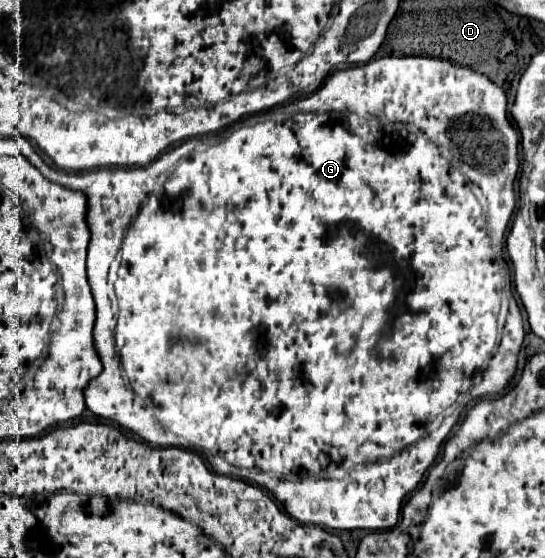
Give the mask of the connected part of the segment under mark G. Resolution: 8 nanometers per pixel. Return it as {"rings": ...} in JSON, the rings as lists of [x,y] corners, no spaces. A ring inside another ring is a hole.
{"rings":[[[386,56],[386,57],[383,57],[383,58],[380,58],[380,60],[370,60],[370,62],[368,62],[368,64],[362,64],[362,66],[350,66],[350,68],[346,68],[346,70],[338,70],[338,72],[336,72],[336,74],[332,74],[332,76],[330,76],[330,78],[328,78],[328,82],[326,82],[326,84],[324,84],[324,86],[322,86],[322,88],[320,88],[320,90],[316,90],[316,92],[314,92],[314,94],[310,94],[310,96],[306,96],[306,98],[300,98],[300,100],[294,100],[294,102],[290,102],[290,104],[284,104],[284,106],[278,106],[278,108],[274,108],[274,110],[270,110],[270,118],[266,118],[266,116],[252,116],[252,118],[244,118],[244,120],[242,120],[242,122],[238,122],[238,124],[234,124],[234,126],[230,126],[230,128],[226,128],[226,130],[224,130],[224,132],[220,132],[220,134],[212,134],[212,136],[204,136],[204,138],[194,138],[194,140],[188,140],[188,142],[184,142],[184,144],[180,144],[180,146],[178,146],[178,148],[172,148],[172,150],[170,150],[170,152],[166,152],[166,154],[162,154],[162,156],[160,156],[160,158],[158,158],[158,160],[154,160],[154,162],[152,162],[152,164],[148,164],[148,166],[144,166],[144,168],[96,168],[96,170],[84,170],[84,172],[74,172],[74,174],[70,174],[70,172],[64,172],[64,170],[56,170],[56,168],[52,168],[52,166],[48,166],[48,164],[46,164],[46,162],[44,162],[44,160],[42,160],[42,158],[40,158],[40,172],[42,172],[42,174],[44,174],[44,176],[46,176],[46,178],[48,178],[48,180],[52,180],[52,182],[56,182],[56,184],[62,184],[62,186],[66,186],[66,188],[72,188],[72,190],[80,190],[80,192],[84,192],[84,194],[86,194],[86,196],[88,196],[88,226],[90,226],[90,232],[92,232],[92,240],[90,240],[90,246],[88,246],[88,264],[86,264],[86,268],[88,268],[88,282],[90,282],[90,286],[92,286],[92,294],[94,294],[94,302],[96,302],[96,324],[94,324],[94,346],[96,346],[96,352],[98,352],[98,356],[100,356],[100,360],[102,360],[102,366],[104,366],[104,370],[102,370],[102,374],[100,374],[100,376],[98,376],[98,378],[94,378],[94,380],[92,380],[92,382],[90,382],[90,384],[88,384],[88,386],[86,386],[86,390],[84,390],[84,396],[86,396],[86,406],[88,406],[88,408],[90,408],[90,410],[92,410],[92,412],[94,412],[94,414],[96,414],[96,416],[100,416],[100,418],[104,418],[104,420],[108,420],[108,422],[112,422],[112,424],[116,424],[116,426],[120,426],[120,428],[122,428],[122,430],[126,430],[126,432],[130,432],[130,434],[134,434],[134,436],[136,436],[136,438],[138,438],[138,440],[142,440],[142,442],[146,442],[146,444],[150,444],[150,446],[160,446],[160,448],[164,448],[164,446],[178,446],[178,447],[182,447],[182,448],[184,448],[184,449],[189,449],[189,450],[191,450],[191,451],[194,451],[194,452],[197,452],[197,453],[200,453],[200,454],[204,454],[204,458],[208,458],[208,464],[210,464],[210,466],[212,466],[212,470],[214,470],[214,472],[218,472],[218,474],[230,474],[230,476],[236,476],[236,478],[244,478],[244,480],[246,480],[246,482],[252,482],[252,484],[258,484],[258,486],[262,486],[262,488],[266,488],[266,490],[268,490],[268,492],[270,492],[270,494],[274,494],[274,498],[276,498],[276,500],[280,500],[280,502],[282,502],[282,506],[284,506],[284,508],[286,508],[286,512],[288,512],[288,514],[290,514],[290,516],[292,516],[292,518],[294,518],[294,520],[298,520],[298,522],[300,522],[300,524],[316,524],[316,526],[324,526],[324,528],[330,528],[330,530],[356,530],[356,528],[364,528],[364,530],[388,530],[388,528],[394,528],[394,526],[396,526],[396,522],[398,522],[398,516],[400,516],[400,506],[402,506],[402,500],[404,500],[404,496],[406,496],[406,494],[410,494],[410,492],[412,492],[412,490],[416,490],[416,488],[418,488],[418,484],[420,484],[420,482],[422,482],[422,478],[424,478],[424,472],[426,472],[426,470],[428,470],[428,468],[430,468],[430,464],[432,464],[432,462],[434,462],[434,458],[436,458],[436,454],[438,454],[438,450],[440,450],[440,446],[442,446],[442,443],[443,443],[443,442],[444,442],[444,440],[446,440],[446,438],[448,438],[448,434],[450,434],[450,430],[452,430],[452,426],[454,426],[454,424],[456,424],[456,420],[458,420],[458,414],[460,414],[460,415],[459,415],[459,420],[458,420],[458,422],[459,422],[459,421],[460,421],[460,418],[461,418],[461,416],[462,416],[462,415],[461,415],[461,414],[463,414],[463,413],[464,413],[464,412],[465,412],[465,411],[466,411],[466,409],[467,409],[467,407],[466,407],[466,406],[467,406],[467,405],[469,405],[469,404],[470,404],[470,401],[466,401],[466,400],[467,400],[467,398],[468,398],[468,393],[467,393],[467,392],[468,392],[468,390],[470,390],[470,398],[476,398],[476,396],[478,396],[478,398],[480,398],[480,396],[485,396],[485,397],[483,397],[483,398],[491,398],[491,397],[497,397],[497,396],[501,396],[501,395],[496,395],[496,396],[486,396],[486,394],[502,394],[502,392],[504,392],[504,388],[506,388],[506,386],[508,386],[508,382],[510,382],[510,378],[512,378],[512,376],[514,376],[514,370],[516,370],[516,362],[518,362],[518,354],[519,354],[519,352],[520,352],[520,350],[521,350],[521,347],[522,347],[522,344],[523,344],[523,341],[524,341],[524,337],[525,337],[525,331],[524,331],[524,326],[523,326],[523,319],[522,319],[522,315],[521,315],[521,312],[520,312],[520,309],[519,309],[519,307],[518,307],[518,304],[516,304],[516,300],[515,300],[515,298],[514,298],[514,296],[513,296],[513,291],[512,291],[512,288],[511,288],[511,286],[512,286],[512,278],[511,278],[511,274],[510,274],[510,271],[509,271],[509,268],[508,268],[508,264],[506,264],[506,262],[504,262],[504,260],[502,260],[502,252],[503,252],[503,242],[504,242],[504,240],[505,240],[505,234],[506,234],[506,232],[507,232],[507,228],[508,228],[508,224],[509,224],[509,221],[510,221],[510,218],[511,218],[511,217],[512,217],[512,215],[513,215],[513,212],[514,212],[514,208],[516,208],[516,194],[514,194],[514,180],[516,180],[516,178],[517,178],[517,175],[518,175],[518,166],[520,166],[520,160],[519,160],[519,158],[518,158],[518,149],[519,149],[519,143],[520,143],[520,137],[519,137],[519,133],[518,133],[518,131],[517,131],[517,130],[516,130],[516,129],[515,129],[515,128],[512,128],[512,124],[510,124],[510,120],[508,120],[508,114],[506,114],[506,94],[504,94],[504,92],[502,92],[502,88],[498,88],[498,86],[496,86],[496,84],[494,84],[494,82],[490,82],[490,80],[488,80],[488,78],[486,78],[486,76],[484,76],[484,74],[478,74],[478,72],[474,72],[474,70],[470,70],[470,68],[466,68],[466,66],[456,66],[456,64],[450,64],[450,62],[448,62],[448,60],[438,60],[438,58],[428,58],[428,57],[422,57],[422,56],[406,56],[406,57],[401,57],[401,58],[400,58],[400,57],[395,57],[395,56]],[[468,118],[470,118],[470,124],[472,124],[472,126],[474,126],[474,128],[466,128],[466,126],[458,126],[458,124],[464,124],[464,120],[468,120]],[[450,134],[470,134],[470,138],[450,138]],[[218,412],[224,412],[224,430],[222,430],[222,420],[218,420]]]}

